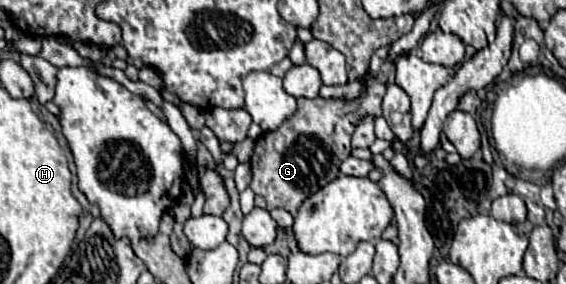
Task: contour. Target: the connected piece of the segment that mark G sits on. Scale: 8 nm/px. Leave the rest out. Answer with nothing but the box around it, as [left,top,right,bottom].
[251,80,385,216]

